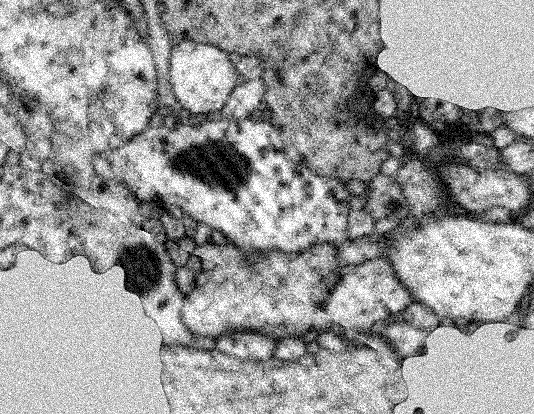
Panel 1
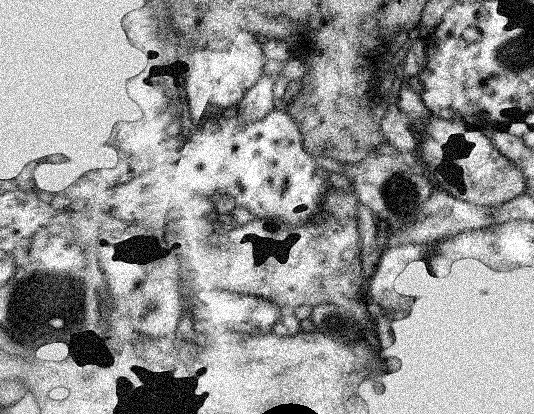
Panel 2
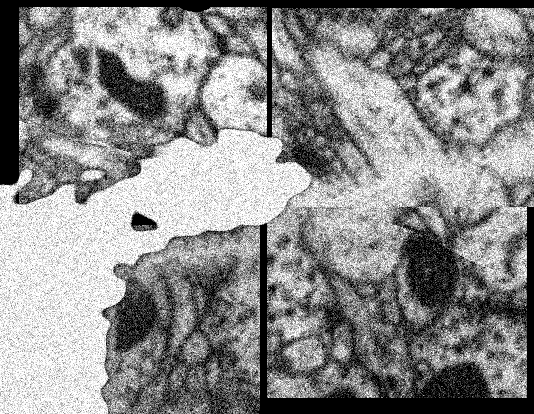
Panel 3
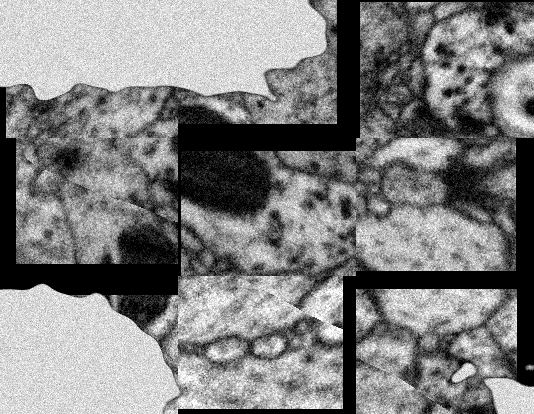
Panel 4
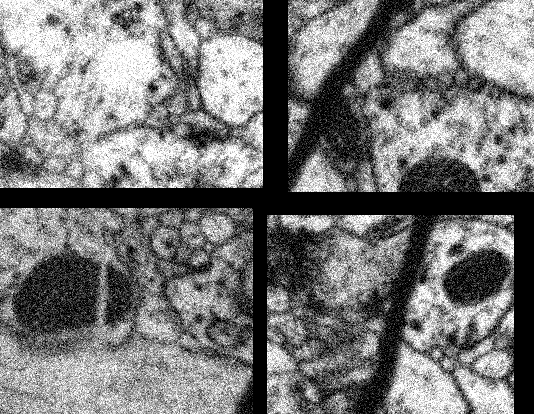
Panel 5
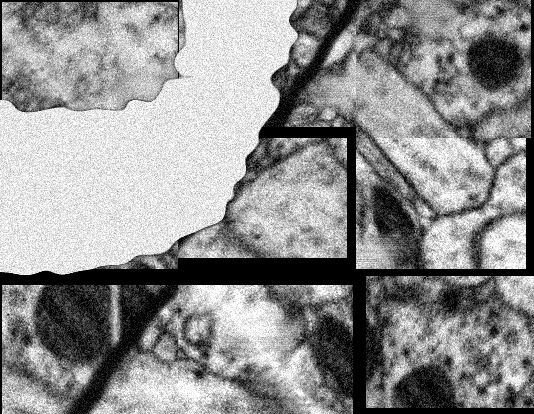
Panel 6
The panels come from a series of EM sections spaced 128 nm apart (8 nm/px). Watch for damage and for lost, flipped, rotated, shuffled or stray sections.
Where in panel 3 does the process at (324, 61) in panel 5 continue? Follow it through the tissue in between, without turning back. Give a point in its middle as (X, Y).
(361, 231)

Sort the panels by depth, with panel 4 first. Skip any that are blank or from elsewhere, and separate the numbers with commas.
4, 1, 2, 5, 6, 3

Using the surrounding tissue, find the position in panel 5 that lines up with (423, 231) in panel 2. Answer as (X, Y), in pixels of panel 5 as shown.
(422, 2)

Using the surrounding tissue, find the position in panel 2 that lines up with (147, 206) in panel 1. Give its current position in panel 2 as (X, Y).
(172, 212)

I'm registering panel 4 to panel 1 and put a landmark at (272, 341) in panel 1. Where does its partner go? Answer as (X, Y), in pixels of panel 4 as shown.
(254, 340)

